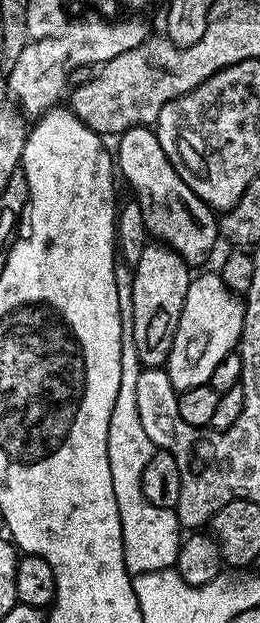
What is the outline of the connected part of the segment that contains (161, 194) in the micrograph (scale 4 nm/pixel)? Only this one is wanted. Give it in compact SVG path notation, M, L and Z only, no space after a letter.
M138 125L119 134L117 141L120 142L114 148L114 165L119 176L121 173L125 183L136 192L134 199L141 205L147 236L167 245L189 266L196 267L218 242L217 214L174 171L166 151L162 151L162 143L158 143L155 128Z

